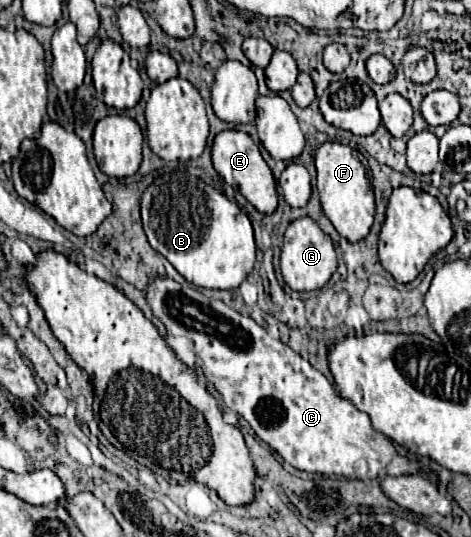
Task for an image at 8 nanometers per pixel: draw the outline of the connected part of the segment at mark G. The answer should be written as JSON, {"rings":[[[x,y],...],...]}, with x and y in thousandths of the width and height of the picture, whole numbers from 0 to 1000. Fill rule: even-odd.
{"rings":[[[645,402],[645,406],[616,413],[616,421],[603,436],[603,458],[599,458],[599,473],[594,473],[594,503],[599,503],[603,525],[620,540],[633,540],[633,544],[675,540],[709,510],[713,466],[709,466],[705,443],[692,432],[684,432],[684,425],[658,402]]]}

